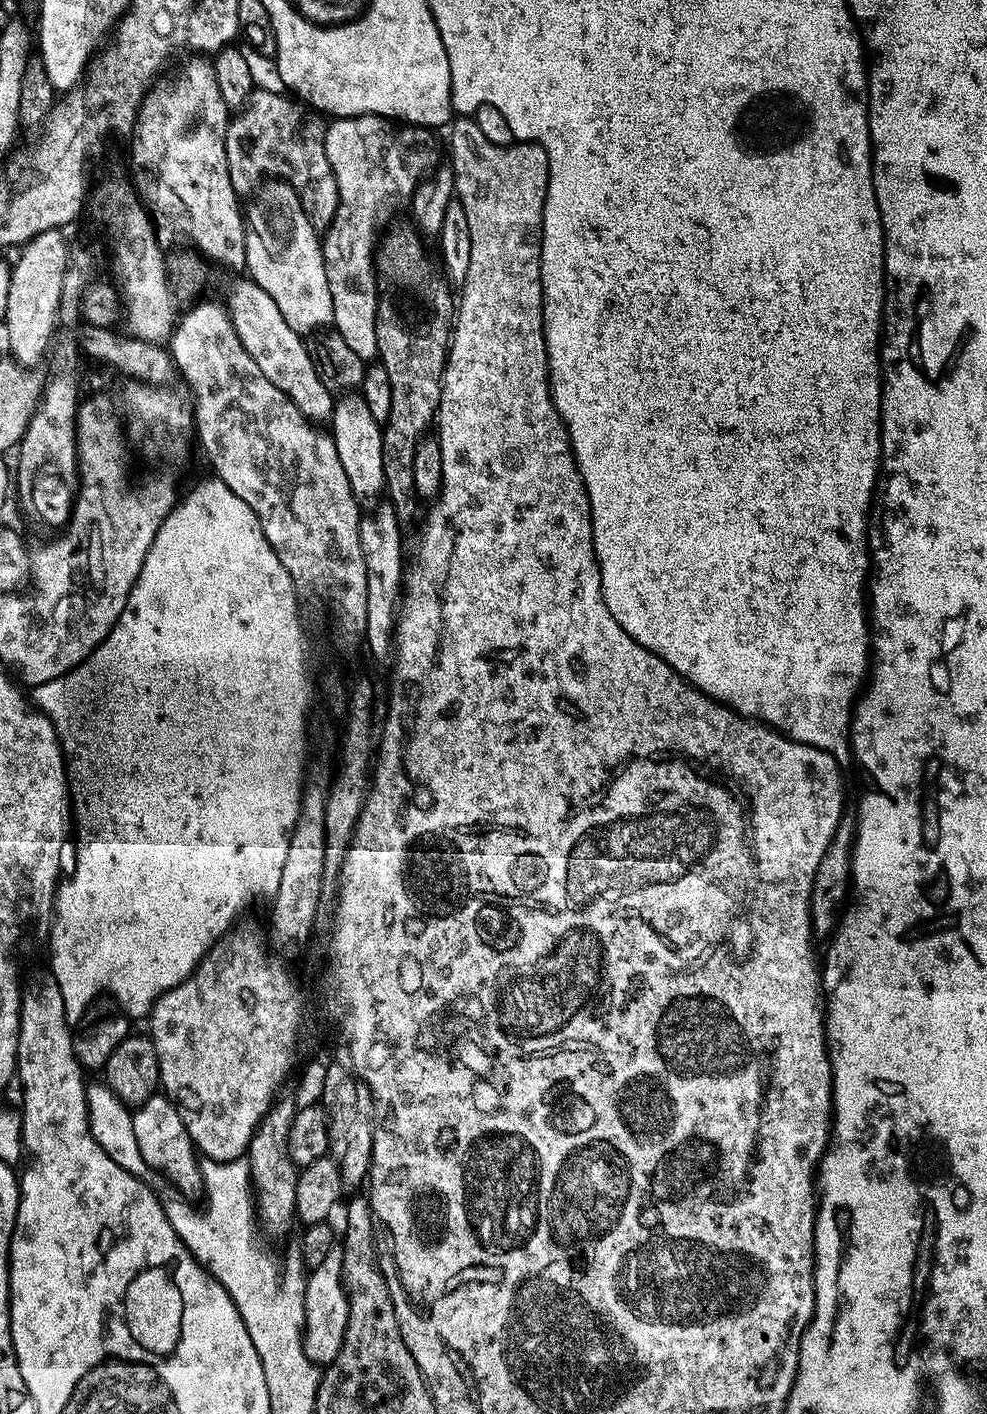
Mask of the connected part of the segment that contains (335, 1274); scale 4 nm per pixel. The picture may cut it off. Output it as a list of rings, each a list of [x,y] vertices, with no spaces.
[[[333,1246],[330,1254],[317,1268],[307,1273],[304,1282],[304,1353],[310,1362],[317,1366],[327,1366],[334,1362],[346,1334],[348,1321],[348,1299],[342,1282],[342,1254],[339,1247]]]

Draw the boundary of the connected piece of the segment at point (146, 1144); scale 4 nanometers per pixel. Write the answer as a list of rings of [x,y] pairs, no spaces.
[[[154,1094],[148,1100],[135,1105],[132,1112],[132,1129],[138,1142],[138,1150],[149,1169],[157,1168],[158,1171],[164,1172],[165,1178],[180,1191],[177,1193],[181,1197],[193,1198],[192,1196],[201,1195],[202,1184],[198,1179],[198,1160],[194,1155],[194,1145],[188,1137],[178,1110],[167,1096]]]

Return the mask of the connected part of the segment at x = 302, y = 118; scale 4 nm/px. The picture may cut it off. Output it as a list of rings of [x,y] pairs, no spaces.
[[[253,91],[247,104],[239,109],[228,121],[226,134],[226,160],[230,170],[230,182],[236,187],[237,193],[251,193],[265,178],[286,178],[295,188],[305,206],[311,200],[325,200],[329,206],[335,205],[339,198],[334,170],[330,166],[328,147],[324,141],[325,121],[319,111],[305,106],[303,103],[291,104],[287,95],[279,92]]]

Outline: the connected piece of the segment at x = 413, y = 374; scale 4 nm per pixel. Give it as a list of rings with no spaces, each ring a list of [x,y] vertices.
[[[409,228],[390,233],[384,241],[381,239],[374,252],[374,283],[378,293],[374,348],[375,351],[380,351],[379,363],[383,364],[390,378],[390,414],[382,424],[384,492],[387,503],[392,505],[394,514],[402,526],[417,523],[418,497],[414,490],[414,450],[420,437],[433,427],[436,412],[440,409],[444,363],[448,360],[448,346],[454,327],[454,292],[451,292],[453,289],[438,264],[436,269],[435,262],[428,257],[423,242],[419,240],[421,237]]]

